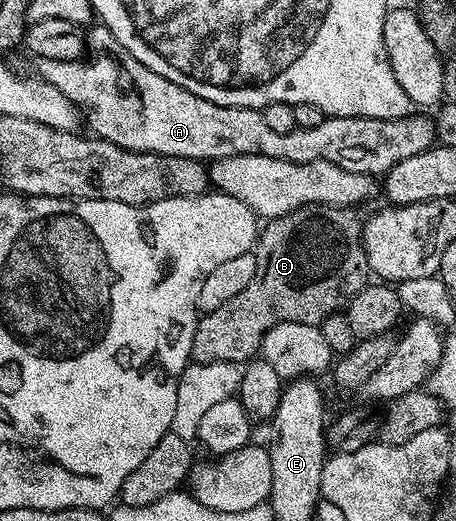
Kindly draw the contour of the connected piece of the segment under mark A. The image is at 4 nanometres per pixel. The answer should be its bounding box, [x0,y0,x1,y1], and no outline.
[37,53,428,175]

